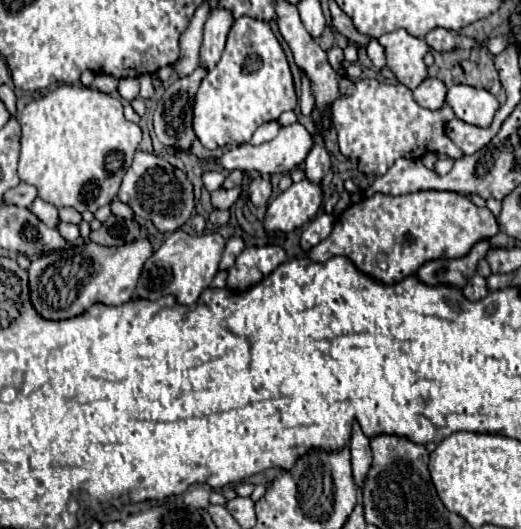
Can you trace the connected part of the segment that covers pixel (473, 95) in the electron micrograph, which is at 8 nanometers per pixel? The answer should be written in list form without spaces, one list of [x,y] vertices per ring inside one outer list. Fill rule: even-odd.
[[[466,84],[452,86],[448,90],[446,102],[454,110],[456,118],[480,128],[488,128],[496,110],[500,108],[498,100],[488,90],[470,88]]]

